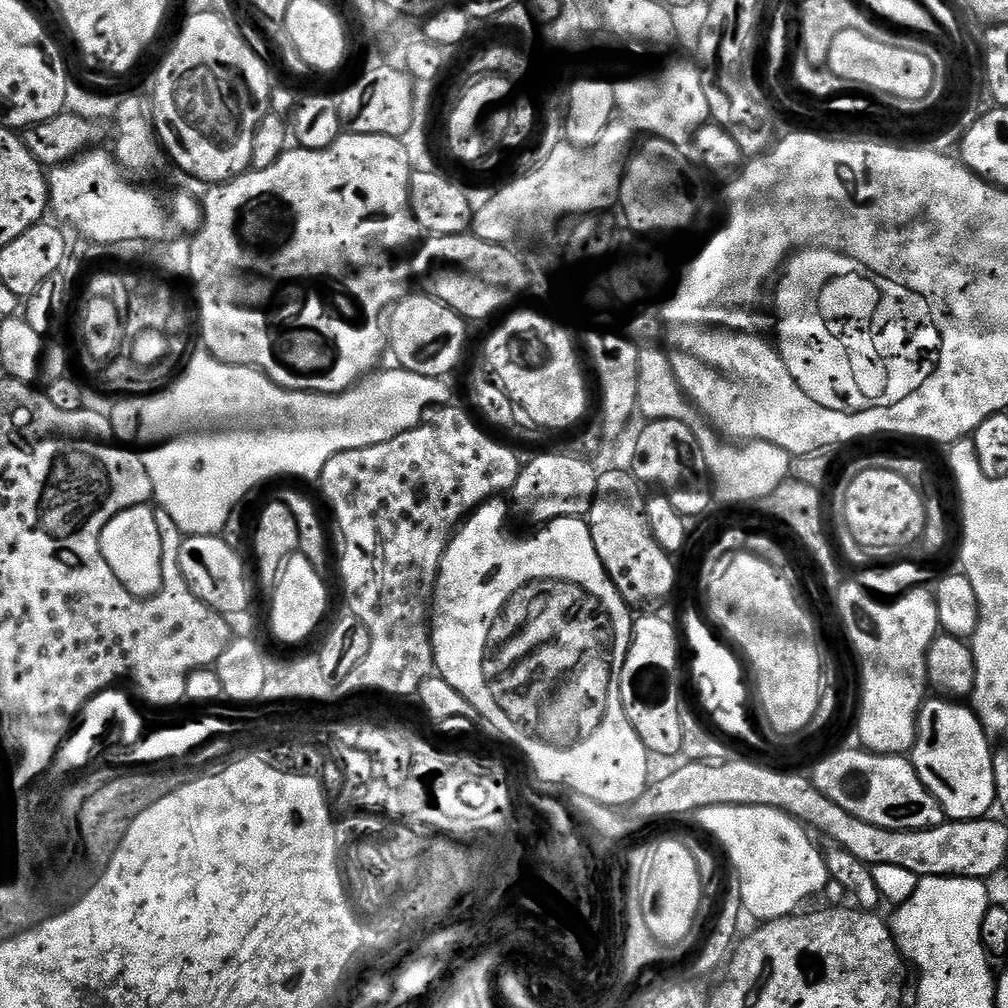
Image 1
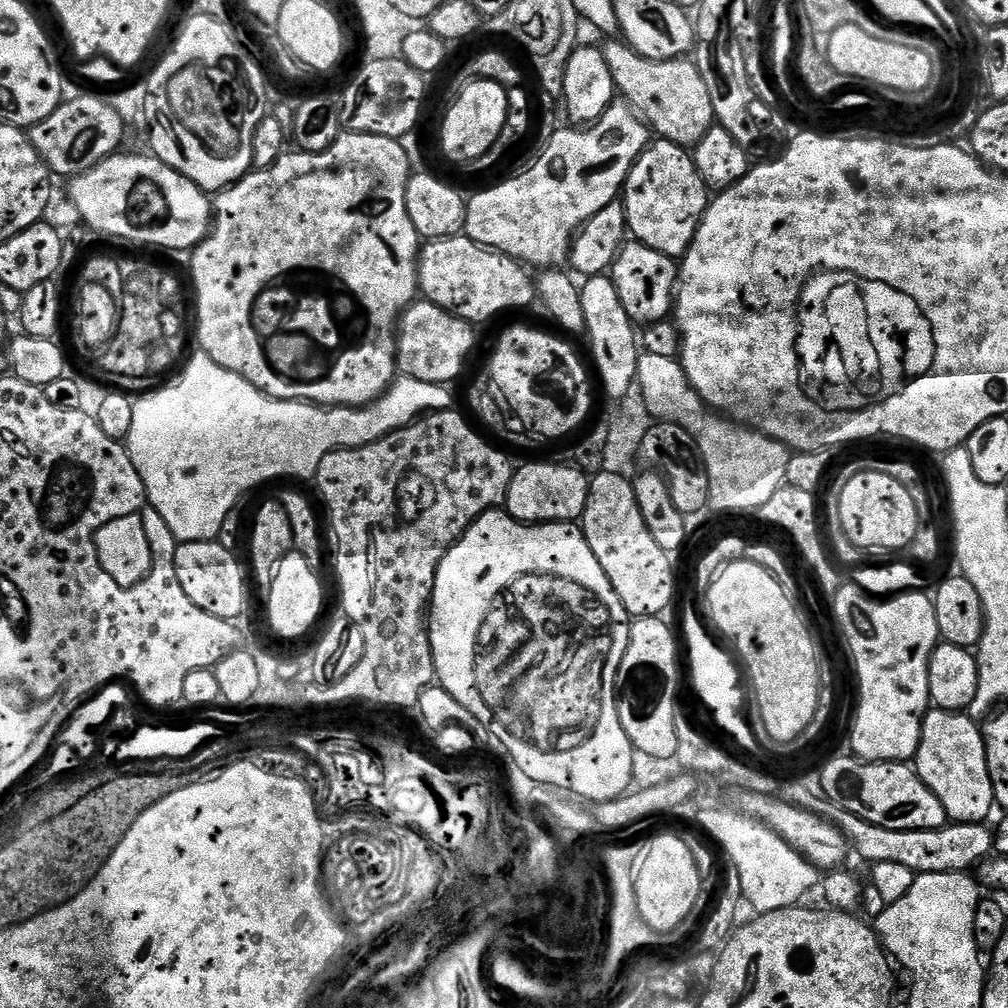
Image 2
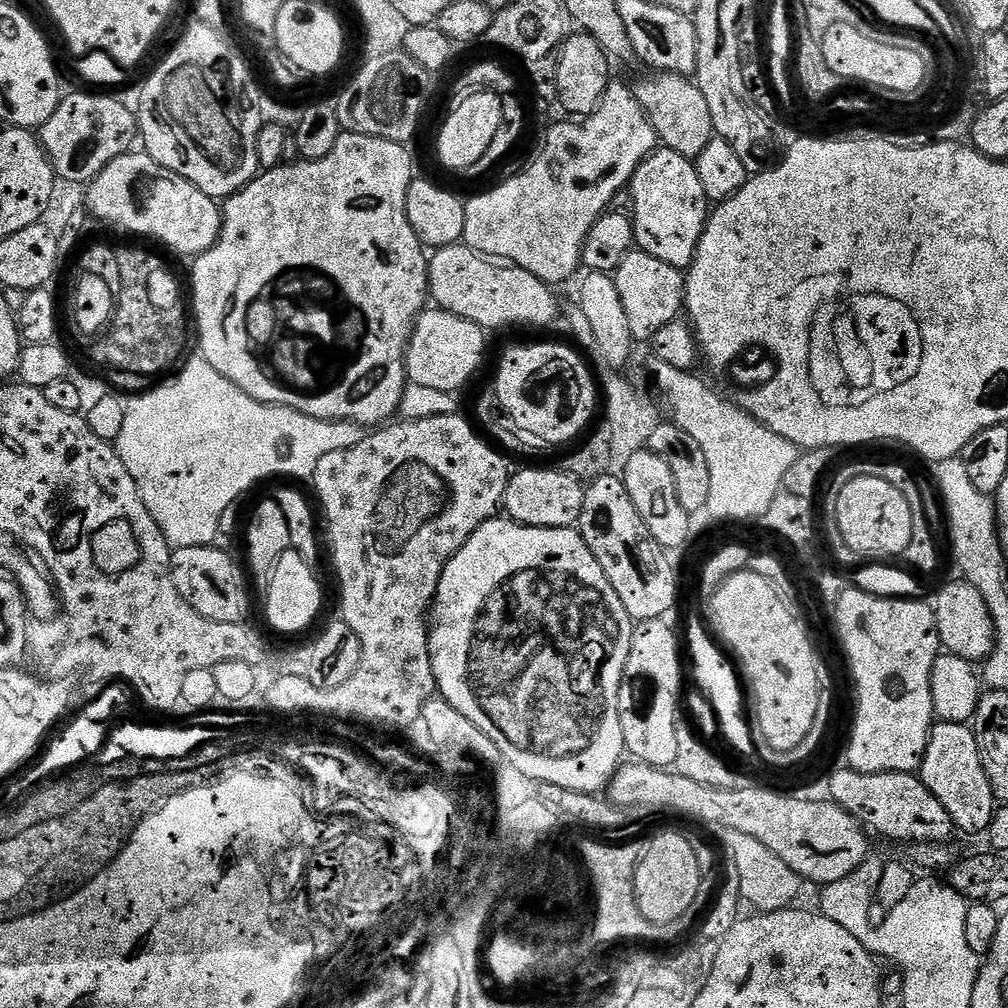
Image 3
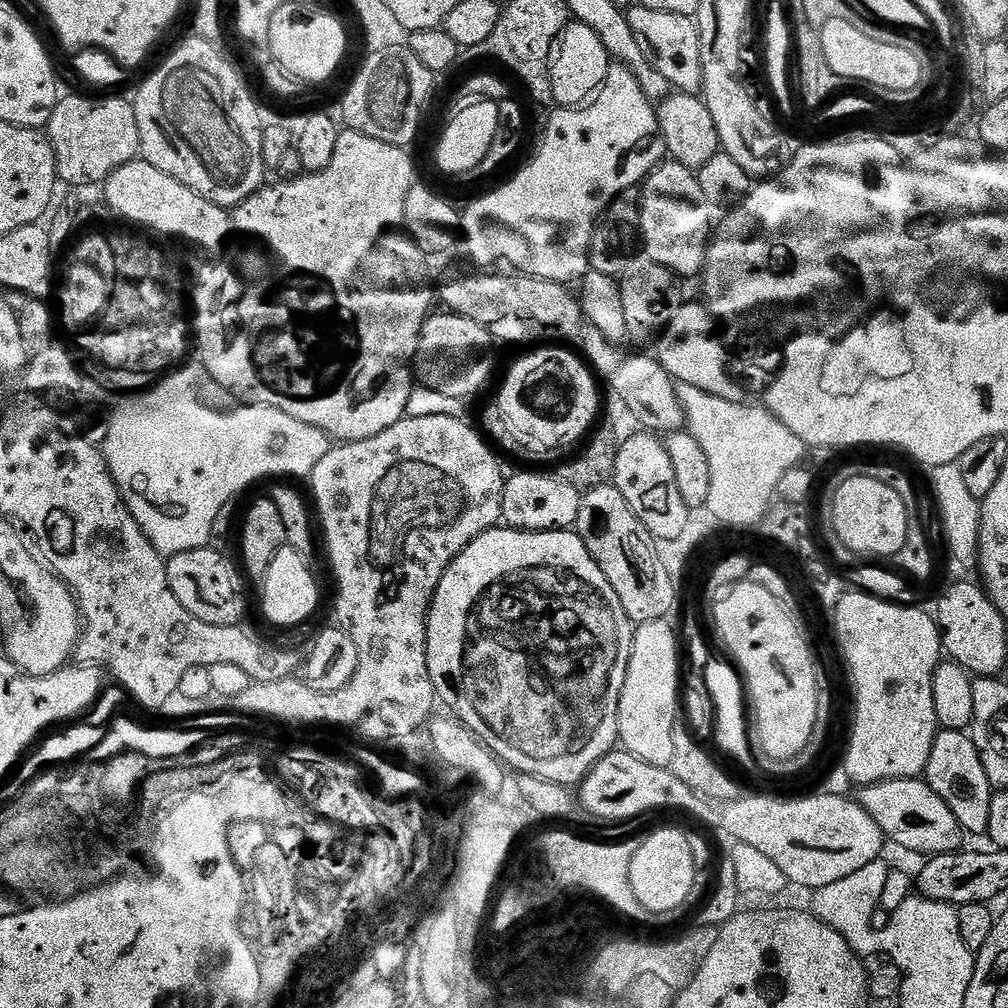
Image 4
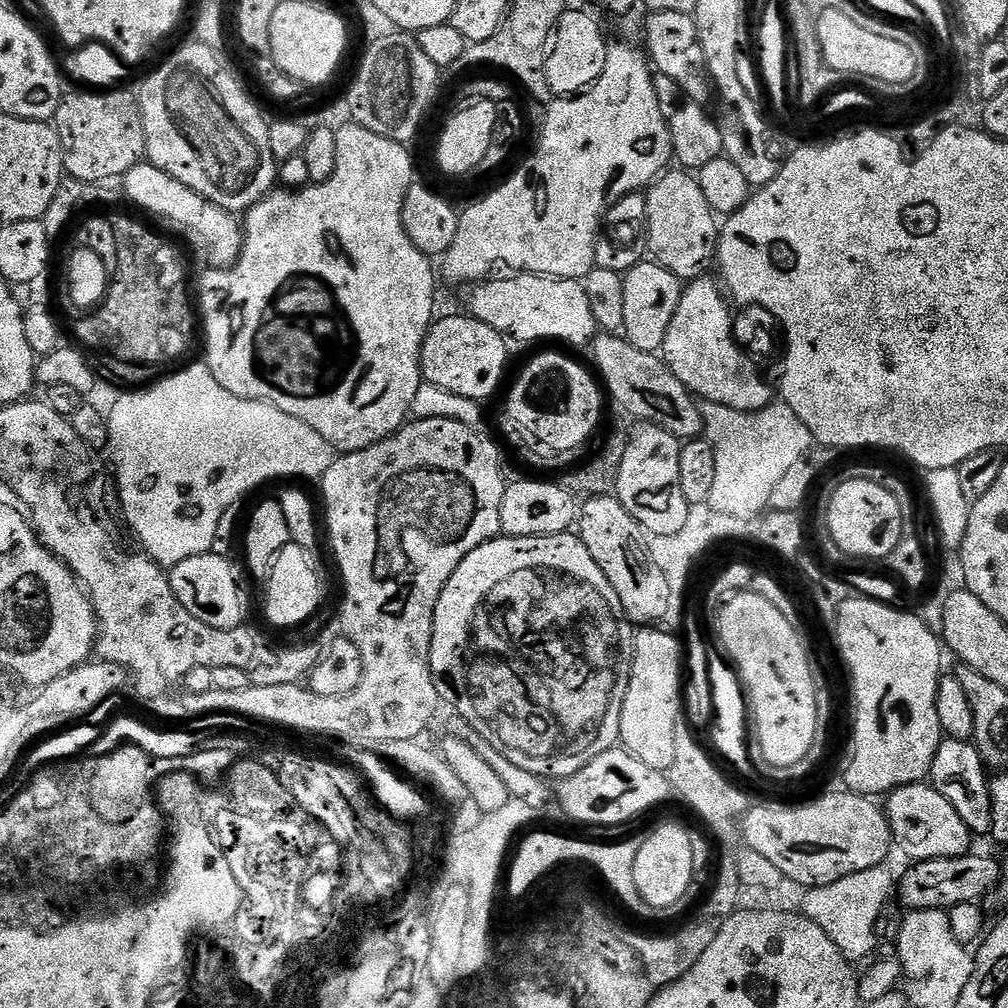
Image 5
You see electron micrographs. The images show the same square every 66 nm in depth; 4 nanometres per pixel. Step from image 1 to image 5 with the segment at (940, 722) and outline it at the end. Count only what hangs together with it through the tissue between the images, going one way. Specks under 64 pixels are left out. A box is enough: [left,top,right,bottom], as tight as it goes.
[930,739,991,837]

